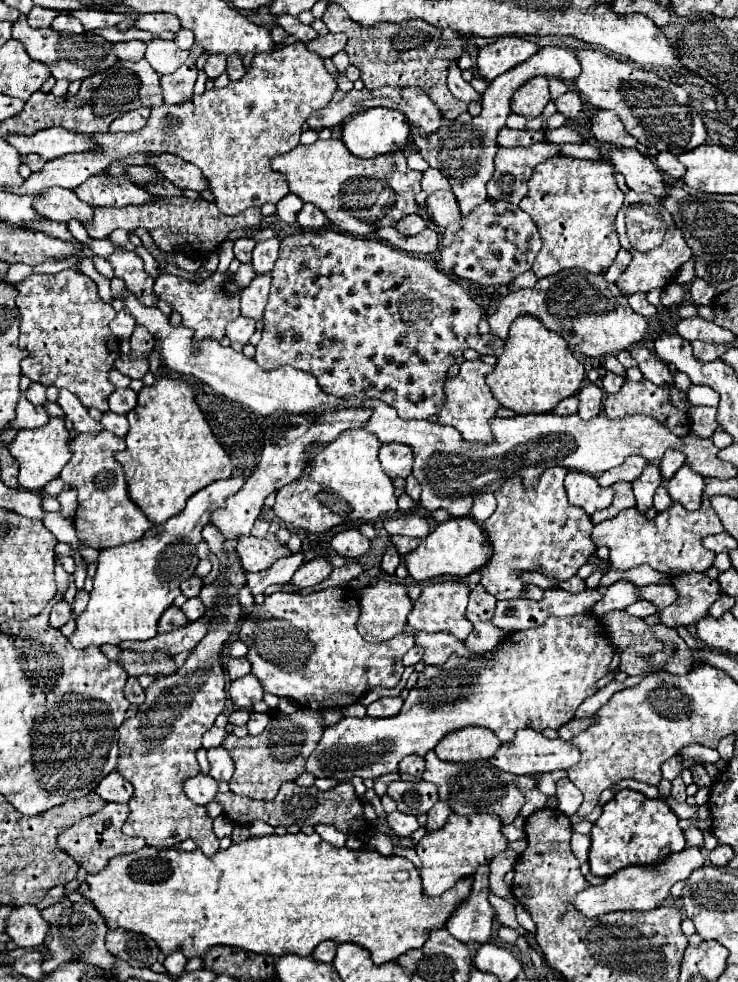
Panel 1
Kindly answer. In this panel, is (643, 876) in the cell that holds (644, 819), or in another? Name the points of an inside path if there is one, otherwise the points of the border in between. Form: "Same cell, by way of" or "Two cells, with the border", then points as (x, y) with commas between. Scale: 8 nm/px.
Two cells, with the border (606, 877), (612, 876), (623, 868), (634, 865), (654, 866), (660, 863), (664, 857), (682, 852), (686, 846)

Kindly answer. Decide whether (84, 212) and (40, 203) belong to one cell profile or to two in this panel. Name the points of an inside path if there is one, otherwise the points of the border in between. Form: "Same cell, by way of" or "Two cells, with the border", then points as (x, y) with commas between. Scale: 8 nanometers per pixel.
Same cell, by way of (58, 201)

